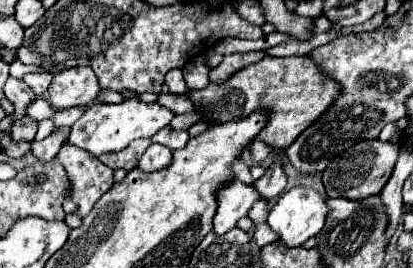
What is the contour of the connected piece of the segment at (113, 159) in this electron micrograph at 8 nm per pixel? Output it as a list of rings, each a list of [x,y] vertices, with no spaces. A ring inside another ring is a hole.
[[[145,138],[145,140],[133,140],[125,150],[113,152],[113,154],[103,154],[103,156],[99,156],[99,160],[103,164],[107,164],[109,168],[113,168],[113,170],[117,170],[117,168],[133,170],[149,144],[151,144],[149,138]]]

